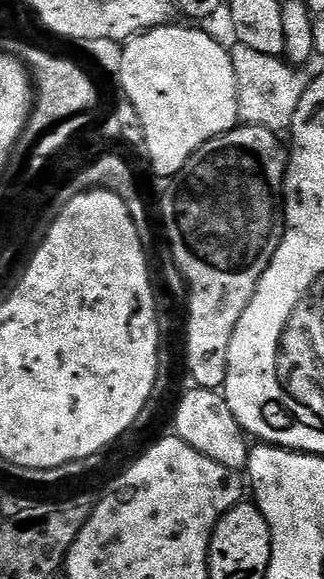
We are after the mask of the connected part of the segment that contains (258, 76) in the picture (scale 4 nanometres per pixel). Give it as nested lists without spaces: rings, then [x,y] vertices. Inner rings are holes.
[[[236,42],[229,51],[236,74],[239,121],[245,125],[266,127],[275,132],[287,131],[308,85],[308,78],[302,74],[304,72],[281,57],[264,56],[263,53],[253,51],[248,45]]]

